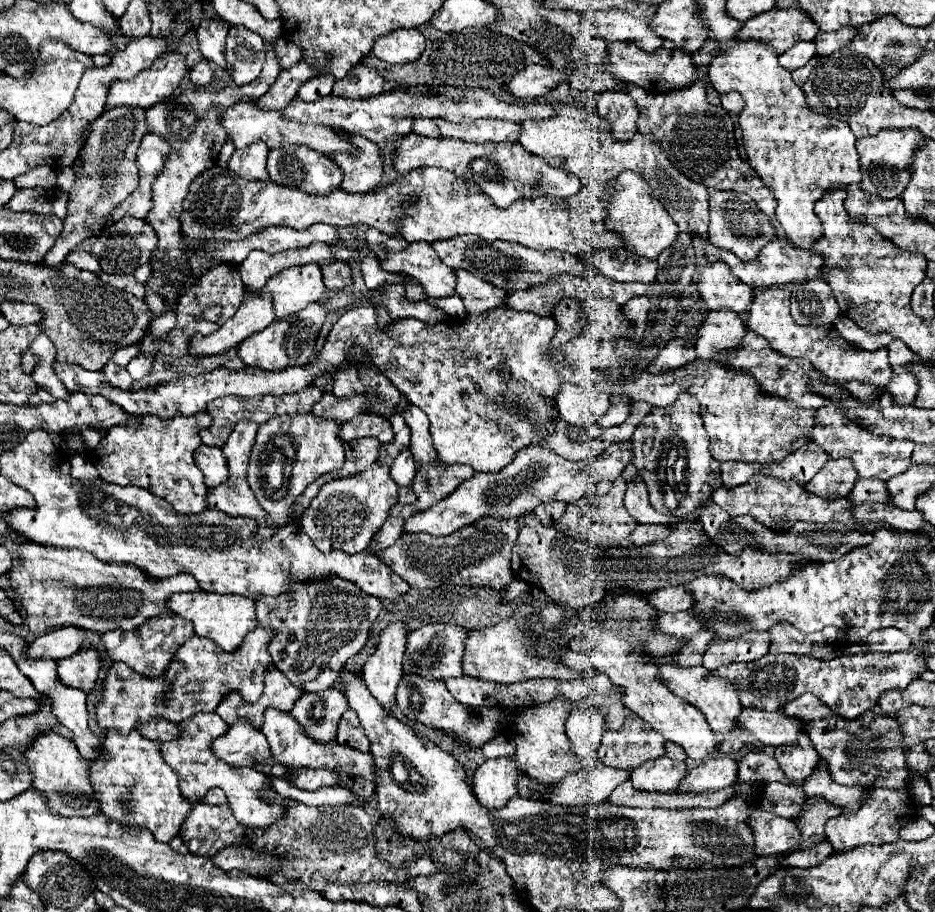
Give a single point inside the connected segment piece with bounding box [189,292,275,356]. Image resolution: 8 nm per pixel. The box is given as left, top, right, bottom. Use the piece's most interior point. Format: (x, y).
(256, 313)

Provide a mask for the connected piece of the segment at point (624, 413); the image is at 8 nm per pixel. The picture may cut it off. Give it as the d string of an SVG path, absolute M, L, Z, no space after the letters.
M615 404L615 406L611 406L611 410L599 418L597 428L611 428L611 426L623 424L627 420L627 416L629 416L629 408L631 408L629 404Z

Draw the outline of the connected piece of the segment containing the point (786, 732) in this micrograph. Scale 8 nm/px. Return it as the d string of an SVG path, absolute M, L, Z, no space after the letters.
M743 708L737 716L737 724L769 746L793 744L797 738L807 734L805 726L797 718L789 718L781 710L765 712L757 708Z

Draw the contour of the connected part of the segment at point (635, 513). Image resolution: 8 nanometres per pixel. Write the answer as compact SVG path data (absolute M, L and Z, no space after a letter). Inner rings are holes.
M639 477L627 484L627 492L623 498L625 508L633 516L633 520L640 524L662 524L673 526L678 524L679 520L673 520L672 516L659 516L649 503L649 495L646 484Z

